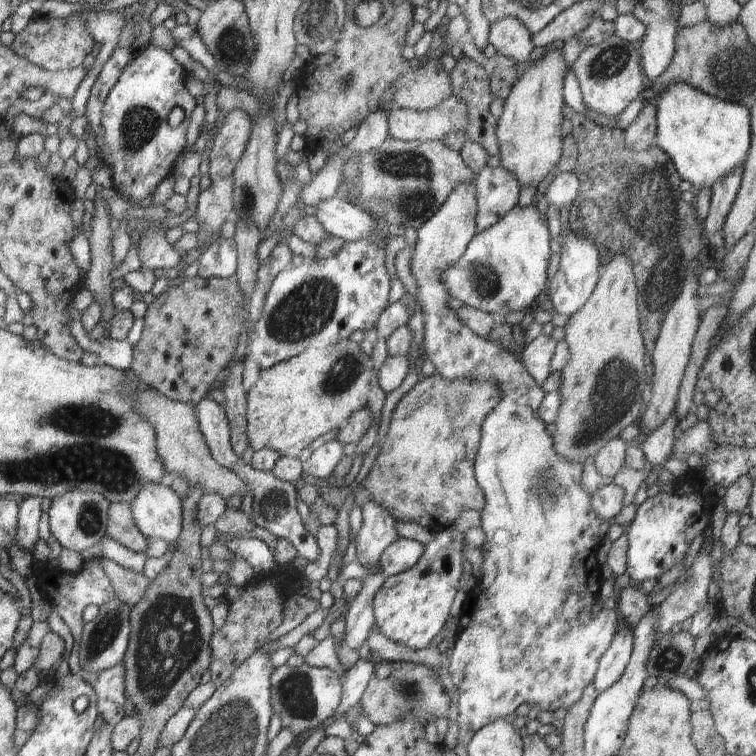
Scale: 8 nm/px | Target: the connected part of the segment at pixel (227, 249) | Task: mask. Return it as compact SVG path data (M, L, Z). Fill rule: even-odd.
M222 236L213 242L208 250L201 252L198 257L198 272L200 277L204 278L230 278L234 276L237 270L237 252L234 239L226 240Z

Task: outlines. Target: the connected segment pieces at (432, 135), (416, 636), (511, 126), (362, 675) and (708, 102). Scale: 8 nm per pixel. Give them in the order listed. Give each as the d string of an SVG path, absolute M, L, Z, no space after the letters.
M454 93L450 98L446 98L438 108L432 108L429 111L416 111L408 108L398 108L398 110L390 110L387 114L388 121L388 137L399 140L399 141L412 141L424 142L424 140L442 140L448 132L458 132L464 133L466 126L468 126L468 112L466 112L466 104L460 102L456 99Z
M454 524L434 530L432 534L433 540L424 544L424 554L416 566L386 578L373 598L373 613L379 631L412 650L428 648L442 632L464 572L463 534L454 528Z
M550 48L518 76L508 98L503 101L502 116L497 119L496 126L500 144L500 156L496 162L514 174L521 188L540 184L557 168L563 144L562 121L565 117L562 110L567 105L562 90L568 69L562 49Z
M360 658L342 677L342 700L336 708L333 718L340 718L348 714L353 706L356 706L368 686L372 674L374 674L374 660Z
M674 82L648 101L656 107L657 146L672 158L678 174L690 182L693 191L712 189L720 178L744 166L752 140L749 108L714 98L686 82Z

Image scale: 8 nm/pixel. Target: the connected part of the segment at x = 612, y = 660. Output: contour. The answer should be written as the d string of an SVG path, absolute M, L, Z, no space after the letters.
M623 623L618 628L610 648L602 655L596 671L592 686L596 687L598 693L604 692L612 684L620 680L624 674L626 664L630 662L633 650L633 627Z

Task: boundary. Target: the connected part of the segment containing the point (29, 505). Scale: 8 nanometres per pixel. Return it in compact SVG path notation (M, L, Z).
M39 496L25 497L19 503L19 519L16 530L16 545L28 552L35 548L39 539L39 520L42 518L42 499Z

